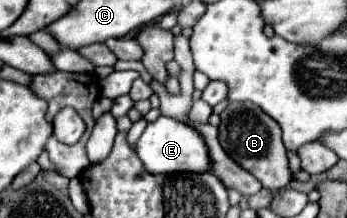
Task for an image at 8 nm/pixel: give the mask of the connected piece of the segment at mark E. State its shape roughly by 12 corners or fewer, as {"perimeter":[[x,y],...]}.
{"perimeter":[[159,116],[137,142],[151,174],[211,172],[189,124]]}

